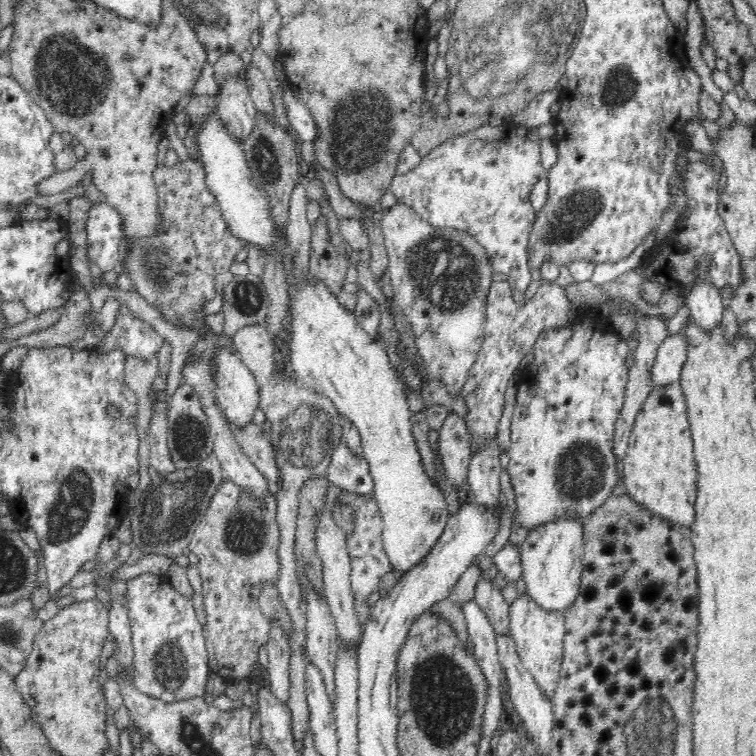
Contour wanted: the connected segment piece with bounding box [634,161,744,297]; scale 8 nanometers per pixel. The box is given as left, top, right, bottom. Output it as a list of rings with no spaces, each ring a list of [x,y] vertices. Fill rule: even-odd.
[[[718,161],[713,163],[713,167],[702,164],[701,162],[688,162],[684,172],[684,193],[686,193],[686,207],[691,208],[691,213],[683,219],[680,216],[672,230],[668,232],[669,236],[663,241],[663,244],[654,246],[644,257],[640,265],[635,268],[639,274],[643,274],[646,282],[660,284],[663,287],[680,288],[684,297],[698,280],[698,268],[700,268],[700,259],[709,256],[711,264],[708,265],[706,273],[707,280],[718,290],[724,290],[730,286],[732,296],[735,290],[742,286],[742,257],[734,247],[730,235],[726,230],[722,217],[718,214],[718,203],[721,200],[720,190],[718,189],[718,180],[722,173],[722,167]]]

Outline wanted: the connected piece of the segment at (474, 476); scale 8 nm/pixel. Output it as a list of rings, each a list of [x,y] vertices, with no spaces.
[[[494,440],[480,447],[469,462],[467,472],[468,489],[474,494],[474,501],[484,507],[495,507],[500,501],[500,448]]]

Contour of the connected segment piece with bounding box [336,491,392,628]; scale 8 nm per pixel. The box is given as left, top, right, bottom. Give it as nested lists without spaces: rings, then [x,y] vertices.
[[[342,491],[340,496],[336,499],[341,503],[341,506],[347,504],[353,508],[354,514],[354,528],[353,531],[346,536],[347,537],[347,549],[351,558],[351,587],[355,598],[355,609],[358,617],[359,625],[364,628],[366,622],[370,618],[371,607],[366,603],[368,596],[372,592],[378,591],[378,584],[380,584],[380,578],[384,574],[391,572],[390,561],[386,556],[386,551],[383,547],[382,540],[382,514],[378,510],[378,503],[372,495],[366,497],[360,497],[356,493],[349,493],[348,491]]]

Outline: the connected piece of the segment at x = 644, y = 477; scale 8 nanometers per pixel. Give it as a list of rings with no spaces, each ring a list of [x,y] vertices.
[[[680,382],[670,384],[668,387],[658,387],[650,391],[650,394],[646,397],[642,408],[638,411],[634,426],[629,438],[629,447],[626,456],[620,461],[620,475],[623,478],[620,482],[626,487],[626,494],[630,495],[630,498],[634,502],[646,507],[655,516],[658,516],[662,520],[670,520],[672,523],[676,523],[680,526],[691,527],[694,526],[695,513],[695,500],[697,491],[697,472],[696,472],[696,461],[693,453],[693,438],[690,430],[689,418],[687,415],[687,404],[685,396],[682,391]]]

